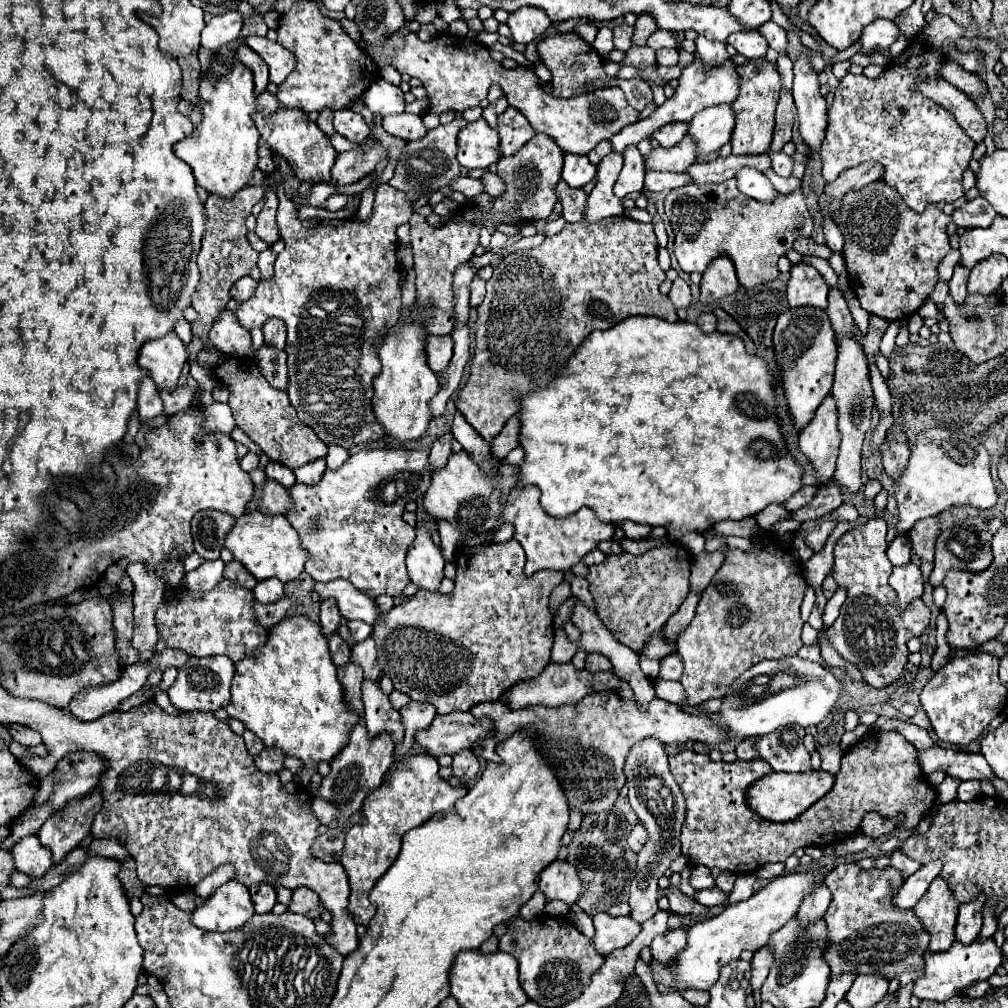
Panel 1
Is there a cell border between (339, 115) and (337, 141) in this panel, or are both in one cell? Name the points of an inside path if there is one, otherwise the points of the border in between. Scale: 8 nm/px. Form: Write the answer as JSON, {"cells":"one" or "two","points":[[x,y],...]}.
{"cells":"two","points":[[336,133],[341,134],[350,142],[360,145]]}

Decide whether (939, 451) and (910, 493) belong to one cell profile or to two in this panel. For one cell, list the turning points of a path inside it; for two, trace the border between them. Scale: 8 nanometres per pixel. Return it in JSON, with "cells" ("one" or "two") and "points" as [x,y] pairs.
{"cells":"one","points":[[919,471]]}

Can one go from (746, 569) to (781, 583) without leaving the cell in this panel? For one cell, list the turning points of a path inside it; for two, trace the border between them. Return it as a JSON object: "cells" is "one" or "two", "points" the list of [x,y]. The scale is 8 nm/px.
{"cells":"one","points":[[767,571]]}

